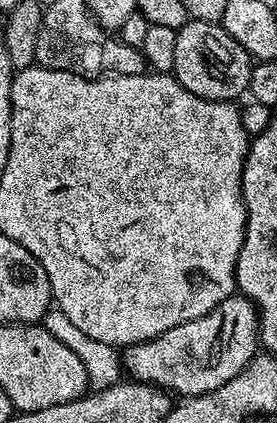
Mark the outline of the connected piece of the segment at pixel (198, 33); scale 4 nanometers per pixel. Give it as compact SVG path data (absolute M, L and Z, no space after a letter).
M190 19L176 31L176 65L174 78L201 99L237 100L237 95L245 96L250 89L250 69L252 56L236 37L232 37L217 23Z

